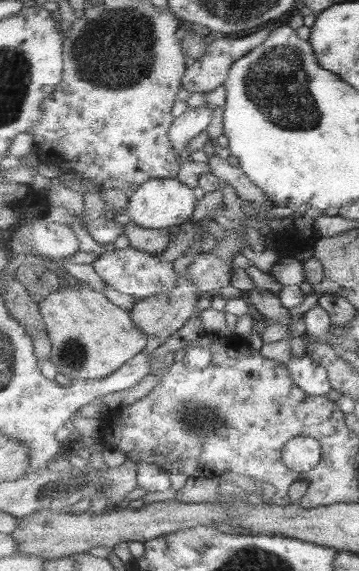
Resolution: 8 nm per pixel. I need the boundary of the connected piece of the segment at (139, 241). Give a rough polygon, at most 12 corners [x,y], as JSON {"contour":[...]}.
{"contour":[[125,220],[129,247],[163,253],[172,241],[168,228],[145,229]]}

